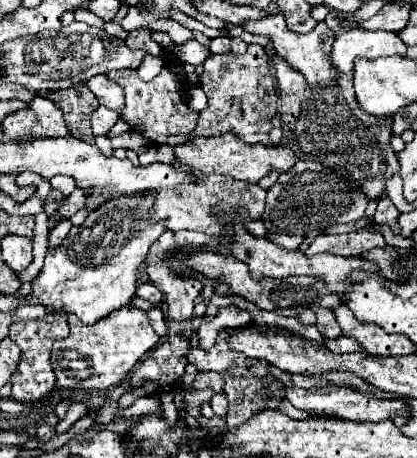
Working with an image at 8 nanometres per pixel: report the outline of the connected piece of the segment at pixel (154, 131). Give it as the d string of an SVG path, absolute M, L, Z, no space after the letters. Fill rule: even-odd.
M137 28L137 30L131 30L125 44L131 48L131 50L147 50L149 54L161 58L165 64L163 64L163 72L159 76L155 76L151 82L143 82L137 74L131 72L131 68L127 70L111 70L107 72L107 78L111 82L117 82L123 92L125 92L125 108L121 112L121 118L129 124L129 128L137 134L141 134L143 138L147 138L151 144L163 144L167 140L169 134L189 134L191 128L195 126L195 120L197 120L197 114L195 110L189 106L189 96L187 96L187 88L185 84L179 82L177 74L173 72L175 68L179 68L179 62L177 58L169 58L169 54L165 54L165 48L159 46L157 42L153 42L149 38L149 30L145 28Z

